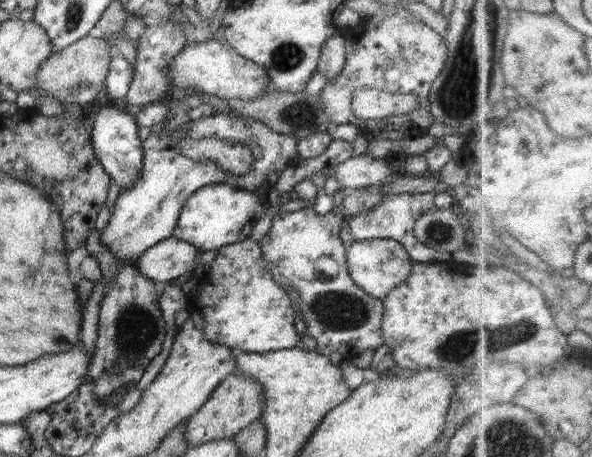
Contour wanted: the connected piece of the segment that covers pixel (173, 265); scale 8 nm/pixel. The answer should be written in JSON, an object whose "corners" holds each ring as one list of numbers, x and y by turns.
{"corners":[[168,237,151,246,135,260,142,277,169,284,194,267,196,256,202,250,174,237]]}

